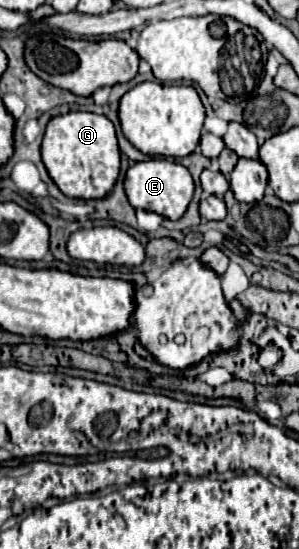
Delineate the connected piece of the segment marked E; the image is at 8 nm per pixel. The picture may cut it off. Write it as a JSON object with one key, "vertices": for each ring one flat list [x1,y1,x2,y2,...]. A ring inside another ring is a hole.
{"vertices":[[151,158,147,162,137,162,127,170,127,176,125,176,125,192,131,206,139,210,157,212,169,220,179,220,185,214,193,198,193,190,195,186,189,170,165,158]]}

